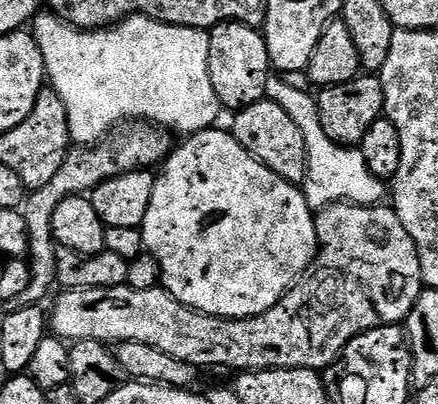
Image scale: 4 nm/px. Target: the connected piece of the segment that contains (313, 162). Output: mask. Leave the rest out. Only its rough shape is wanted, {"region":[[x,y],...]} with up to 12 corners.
{"region":[[272,75],[266,100],[289,111],[307,148],[312,211],[377,205],[384,182],[358,148],[321,131],[319,102]]}

